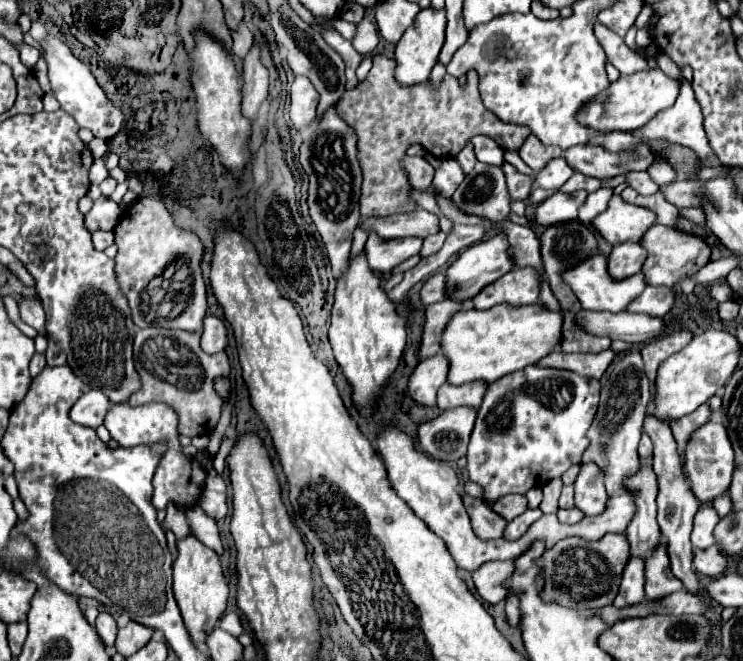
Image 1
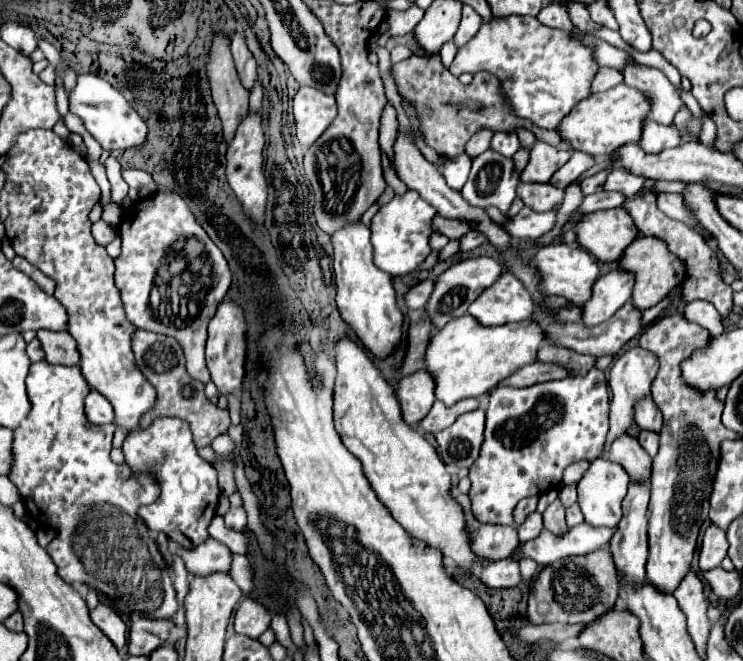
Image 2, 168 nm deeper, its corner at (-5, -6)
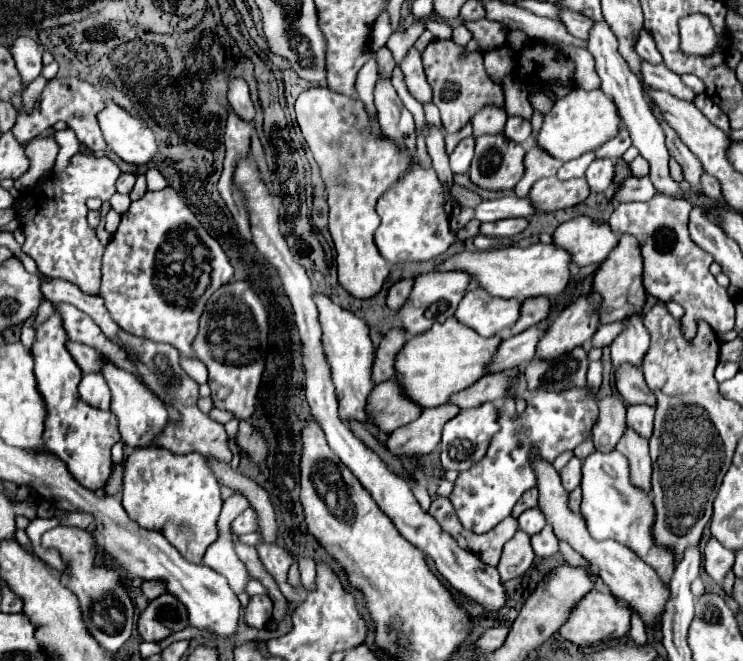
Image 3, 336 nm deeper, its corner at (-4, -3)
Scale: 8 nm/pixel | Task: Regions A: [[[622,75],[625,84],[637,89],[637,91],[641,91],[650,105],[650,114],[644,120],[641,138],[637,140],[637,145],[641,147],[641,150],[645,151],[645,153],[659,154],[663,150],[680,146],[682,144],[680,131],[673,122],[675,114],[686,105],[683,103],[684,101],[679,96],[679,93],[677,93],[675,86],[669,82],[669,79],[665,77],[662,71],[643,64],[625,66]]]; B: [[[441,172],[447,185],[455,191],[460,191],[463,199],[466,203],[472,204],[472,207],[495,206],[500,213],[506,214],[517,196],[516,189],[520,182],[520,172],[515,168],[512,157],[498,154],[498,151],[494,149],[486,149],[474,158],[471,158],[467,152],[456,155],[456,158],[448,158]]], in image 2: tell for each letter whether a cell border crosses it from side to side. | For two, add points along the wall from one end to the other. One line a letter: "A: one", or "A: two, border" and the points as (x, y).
A: two, border (649, 115), (659, 123), (665, 125), (673, 124)
B: two, border (472, 158), (471, 166), (466, 180), (460, 189), (461, 191)

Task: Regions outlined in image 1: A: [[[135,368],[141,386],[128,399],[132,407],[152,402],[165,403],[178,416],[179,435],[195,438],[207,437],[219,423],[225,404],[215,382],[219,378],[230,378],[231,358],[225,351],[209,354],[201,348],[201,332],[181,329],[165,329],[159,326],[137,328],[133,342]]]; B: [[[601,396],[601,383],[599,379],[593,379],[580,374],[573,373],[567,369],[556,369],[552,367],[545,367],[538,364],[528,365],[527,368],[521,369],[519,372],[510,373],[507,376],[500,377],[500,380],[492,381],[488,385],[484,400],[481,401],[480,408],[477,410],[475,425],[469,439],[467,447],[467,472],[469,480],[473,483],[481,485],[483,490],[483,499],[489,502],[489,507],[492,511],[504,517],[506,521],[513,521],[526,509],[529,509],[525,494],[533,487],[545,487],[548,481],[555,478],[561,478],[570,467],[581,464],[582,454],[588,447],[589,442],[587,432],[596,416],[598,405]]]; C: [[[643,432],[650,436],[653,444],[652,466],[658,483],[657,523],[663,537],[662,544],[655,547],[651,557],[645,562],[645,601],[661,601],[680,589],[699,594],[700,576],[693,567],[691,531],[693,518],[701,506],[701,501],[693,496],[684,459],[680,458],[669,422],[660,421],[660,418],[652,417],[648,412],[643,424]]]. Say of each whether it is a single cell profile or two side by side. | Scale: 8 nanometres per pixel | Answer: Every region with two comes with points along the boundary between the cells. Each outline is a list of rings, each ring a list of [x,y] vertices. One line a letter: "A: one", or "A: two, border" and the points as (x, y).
A: one
B: two, border (524, 495), (519, 493), (504, 494), (489, 504)
C: two, border (662, 542), (666, 549), (670, 570), (680, 581), (683, 588)

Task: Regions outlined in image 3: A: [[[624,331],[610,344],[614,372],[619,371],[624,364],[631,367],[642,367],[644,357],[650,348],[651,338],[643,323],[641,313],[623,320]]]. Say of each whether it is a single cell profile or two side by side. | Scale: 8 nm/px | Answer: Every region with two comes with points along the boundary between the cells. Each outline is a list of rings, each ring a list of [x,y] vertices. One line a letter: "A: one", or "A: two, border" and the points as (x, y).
A: one

